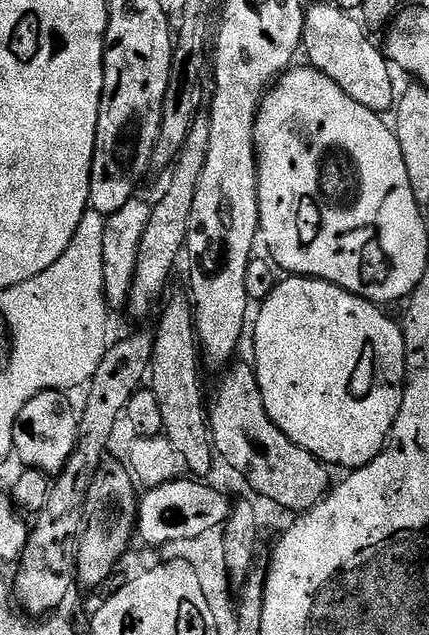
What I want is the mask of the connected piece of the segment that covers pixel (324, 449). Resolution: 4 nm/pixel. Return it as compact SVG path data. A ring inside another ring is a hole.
M285 276L277 283L277 287L268 294L260 303L261 306L257 310L257 319L252 319L251 322L251 334L253 330L253 358L251 357L251 365L253 367L253 373L257 375L257 383L259 384L259 393L261 393L261 399L263 400L263 408L267 412L269 421L274 422L276 426L281 429L281 433L286 434L296 446L303 448L311 456L315 456L318 462L324 464L326 467L334 468L333 466L342 466L342 471L352 472L358 470L361 466L366 466L371 460L375 460L375 456L379 456L379 452L384 448L386 440L389 438L389 432L393 427L395 420L397 419L397 413L401 407L401 388L403 385L403 363L405 360L405 335L402 327L398 325L394 319L385 315L384 309L376 302L369 302L366 298L360 298L355 296L351 292L347 292L343 288L339 288L335 284L330 282L324 282L318 278L303 278L300 276Z

